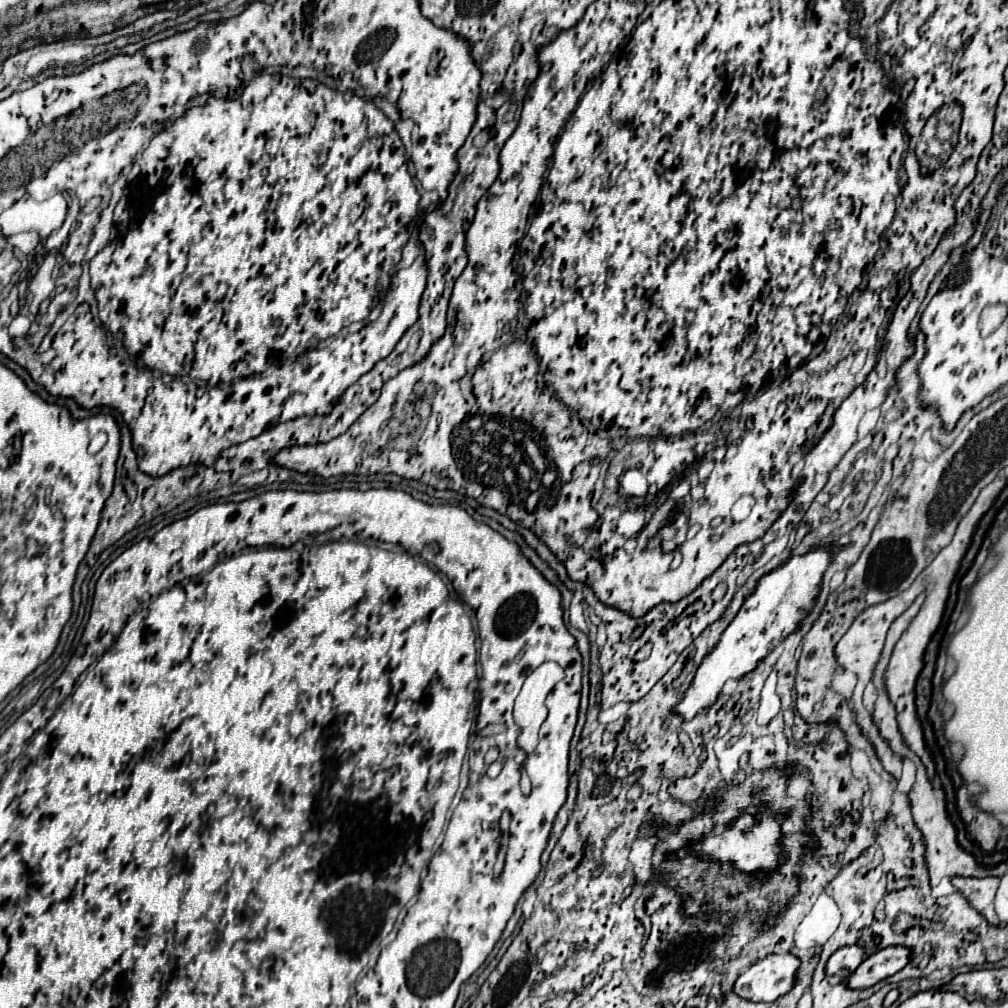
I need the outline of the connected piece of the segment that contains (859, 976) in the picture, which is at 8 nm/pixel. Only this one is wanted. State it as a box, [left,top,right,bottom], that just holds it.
[845,946,911,990]

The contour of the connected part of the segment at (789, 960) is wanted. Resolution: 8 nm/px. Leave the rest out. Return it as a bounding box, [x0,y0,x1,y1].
[735,954,799,1002]

